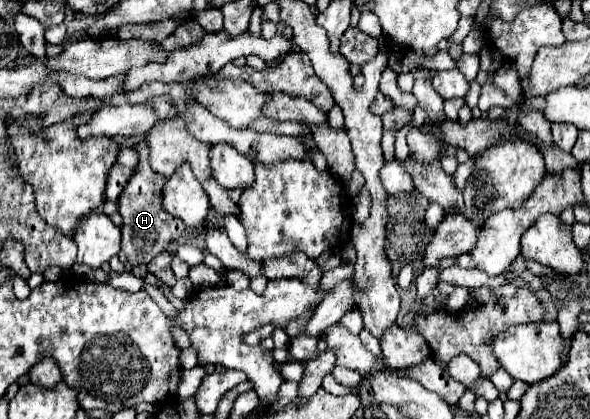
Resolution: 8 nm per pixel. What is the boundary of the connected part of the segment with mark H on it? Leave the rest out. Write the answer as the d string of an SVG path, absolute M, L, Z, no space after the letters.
M141 140L133 148L139 154L139 162L133 170L133 176L129 178L129 182L125 184L125 188L119 196L119 212L123 216L121 252L125 252L131 266L149 264L159 252L167 250L169 244L175 242L181 236L181 232L185 230L183 222L179 218L175 218L173 214L167 214L167 210L163 208L163 186L165 186L167 178L149 166L147 142Z

